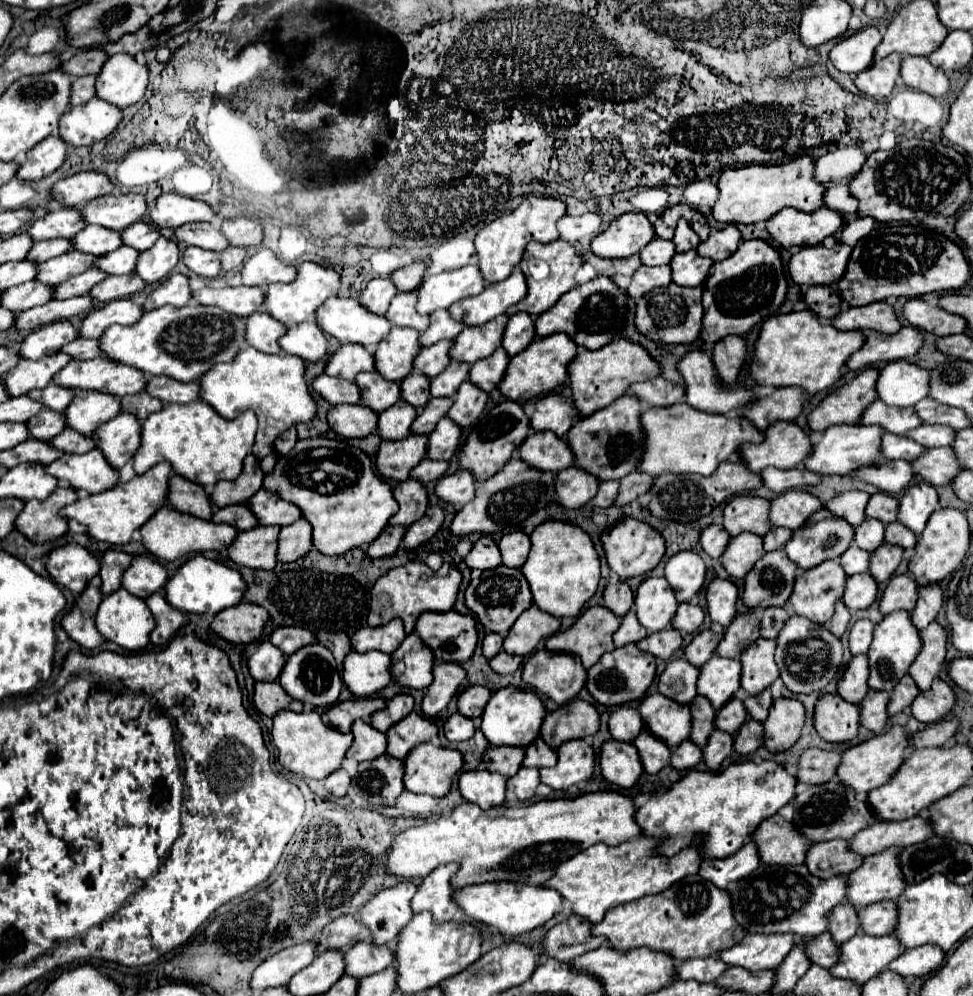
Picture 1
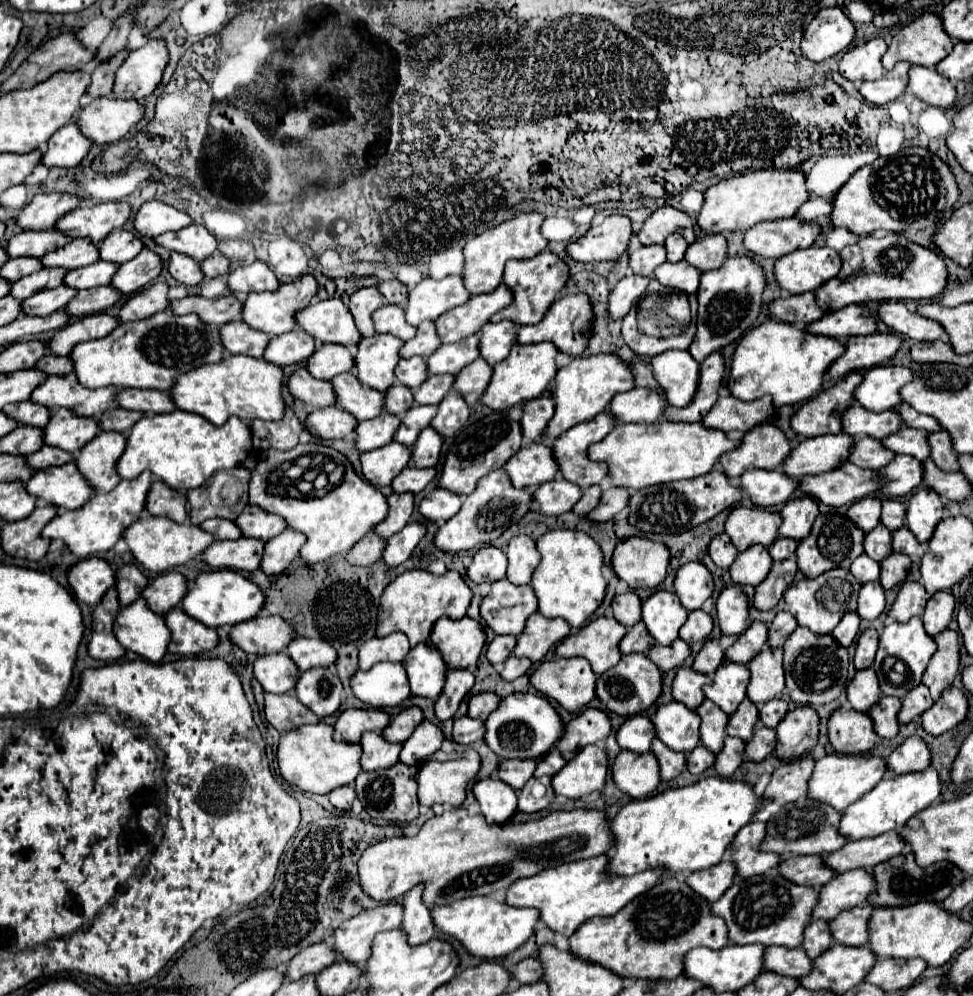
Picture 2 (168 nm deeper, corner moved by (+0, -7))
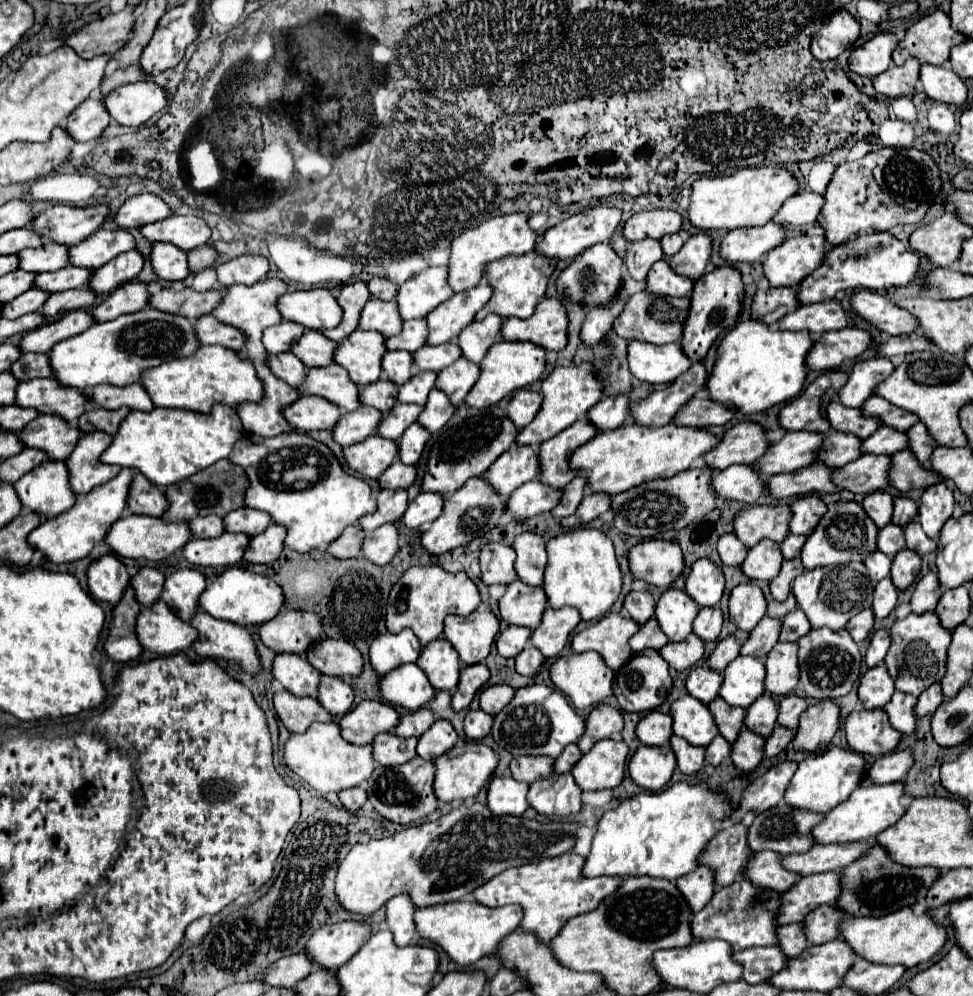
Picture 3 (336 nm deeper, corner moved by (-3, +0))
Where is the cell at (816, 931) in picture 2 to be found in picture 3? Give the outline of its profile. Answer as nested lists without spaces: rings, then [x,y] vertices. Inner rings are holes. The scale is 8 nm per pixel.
[[[801,922],[779,926],[777,934],[779,934],[779,946],[783,948],[787,958],[799,956],[809,946],[809,942],[805,942],[805,928],[801,928]]]

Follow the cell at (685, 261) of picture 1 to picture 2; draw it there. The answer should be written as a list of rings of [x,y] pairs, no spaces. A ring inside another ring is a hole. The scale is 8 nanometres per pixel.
[[[686,261],[678,263],[662,263],[654,269],[654,277],[668,289],[674,289],[678,293],[696,293],[700,285],[700,271],[690,267]]]

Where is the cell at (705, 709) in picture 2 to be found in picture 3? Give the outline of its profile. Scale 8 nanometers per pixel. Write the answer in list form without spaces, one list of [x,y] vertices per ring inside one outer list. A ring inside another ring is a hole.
[[[715,698],[709,704],[709,710],[713,712],[713,718],[717,720],[717,728],[719,734],[725,736],[725,740],[733,742],[739,736],[739,730],[743,726],[743,718],[745,718],[745,708],[733,708],[729,706],[723,698]]]

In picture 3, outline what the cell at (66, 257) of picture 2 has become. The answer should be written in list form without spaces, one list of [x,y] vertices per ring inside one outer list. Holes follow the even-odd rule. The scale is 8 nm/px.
[[[47,240],[41,248],[27,248],[19,252],[19,260],[19,268],[27,272],[55,272],[69,266],[69,248]]]

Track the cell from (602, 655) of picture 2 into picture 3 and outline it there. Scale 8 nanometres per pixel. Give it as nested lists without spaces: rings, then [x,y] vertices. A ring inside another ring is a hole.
[[[607,614],[595,624],[577,632],[571,640],[571,648],[573,652],[595,650],[611,670],[617,670],[633,656],[629,638],[637,632],[637,628],[639,624],[623,614]]]

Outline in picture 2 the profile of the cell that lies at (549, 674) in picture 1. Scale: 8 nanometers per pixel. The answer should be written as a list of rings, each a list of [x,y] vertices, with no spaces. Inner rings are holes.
[[[582,657],[544,661],[530,675],[530,683],[570,713],[580,713],[596,697],[596,675]]]

